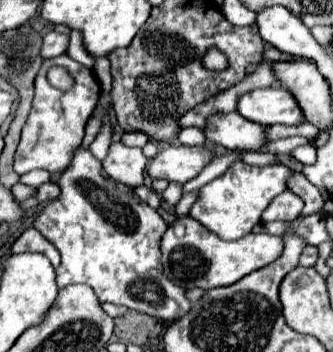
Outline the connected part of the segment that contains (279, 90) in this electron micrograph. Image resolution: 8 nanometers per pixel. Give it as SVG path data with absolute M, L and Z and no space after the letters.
M282 86L256 88L238 98L236 110L250 122L268 120L270 124L298 124L304 120L298 104L292 100L292 94Z

